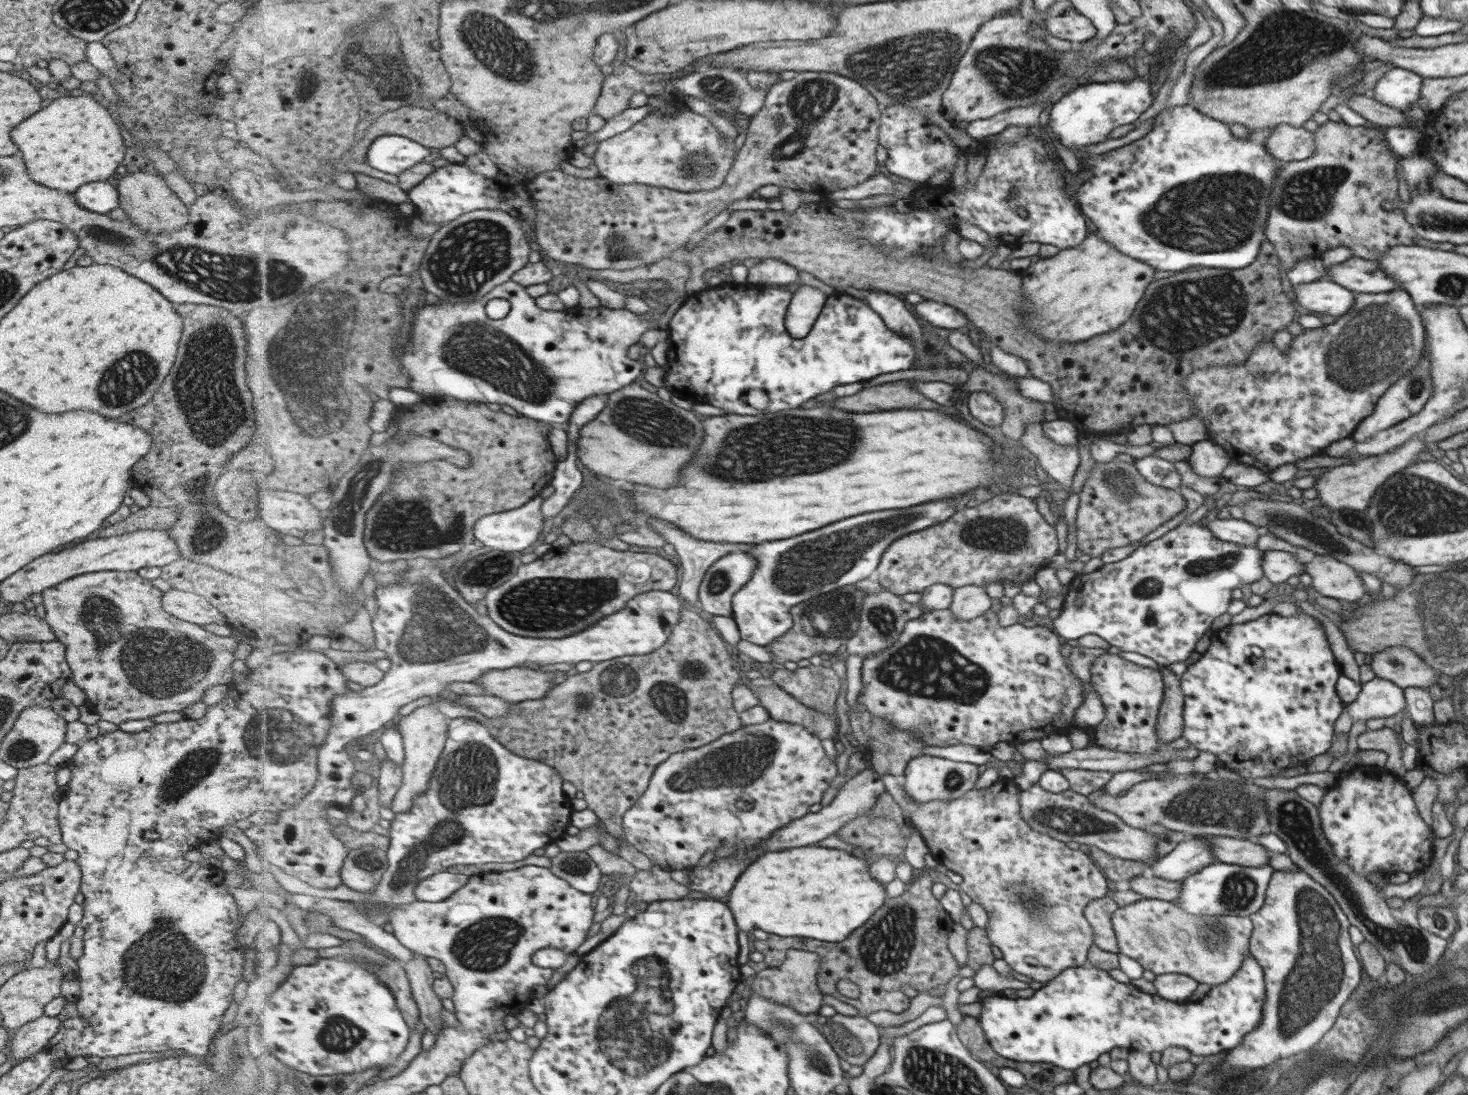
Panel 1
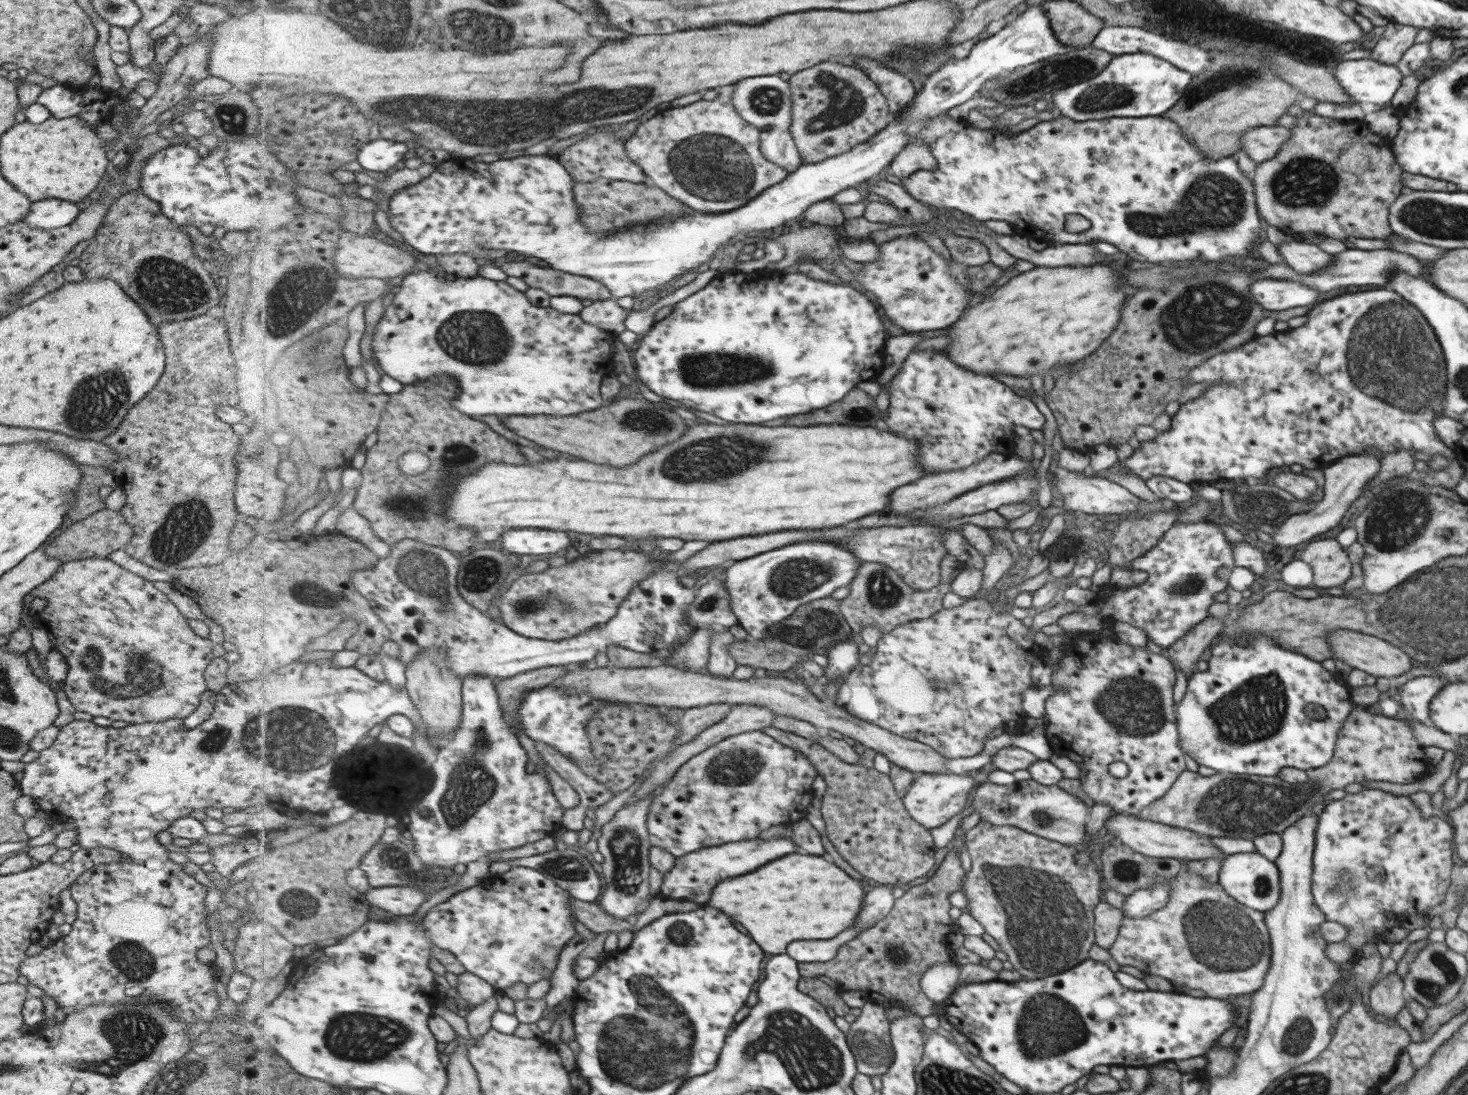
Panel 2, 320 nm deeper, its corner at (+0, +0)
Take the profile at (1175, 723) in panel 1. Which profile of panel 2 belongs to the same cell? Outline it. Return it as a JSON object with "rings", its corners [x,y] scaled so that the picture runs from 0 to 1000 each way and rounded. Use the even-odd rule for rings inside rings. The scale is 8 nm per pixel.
{"rings":[[[823,563],[819,569],[816,570],[816,572],[812,574],[808,580],[805,581],[804,584],[798,588],[794,594],[794,598],[810,618],[814,614],[814,607],[817,604],[818,596],[826,587],[826,584],[830,579],[834,578],[834,574],[834,566]]]}

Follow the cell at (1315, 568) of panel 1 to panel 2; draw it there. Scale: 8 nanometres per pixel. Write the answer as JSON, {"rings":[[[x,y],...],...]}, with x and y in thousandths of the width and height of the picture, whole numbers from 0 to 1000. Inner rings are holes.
{"rings":[[[899,492],[891,497],[886,504],[886,511],[894,517],[894,533],[899,540],[914,536],[921,524],[918,504],[910,492]]]}

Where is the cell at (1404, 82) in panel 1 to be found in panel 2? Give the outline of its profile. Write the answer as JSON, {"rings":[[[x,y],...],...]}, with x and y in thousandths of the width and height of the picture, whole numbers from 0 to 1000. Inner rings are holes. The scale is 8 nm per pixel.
{"rings":[[[935,54],[917,55],[910,59],[910,74],[923,94],[931,99],[946,97],[955,75],[951,59]]]}

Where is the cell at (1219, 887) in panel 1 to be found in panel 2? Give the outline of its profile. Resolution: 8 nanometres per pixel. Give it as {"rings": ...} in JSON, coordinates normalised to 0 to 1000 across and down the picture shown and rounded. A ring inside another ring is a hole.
{"rings":[[[854,777],[834,782],[830,806],[847,826],[858,833],[863,833],[869,828],[873,820],[873,805],[873,796],[869,786]]]}

